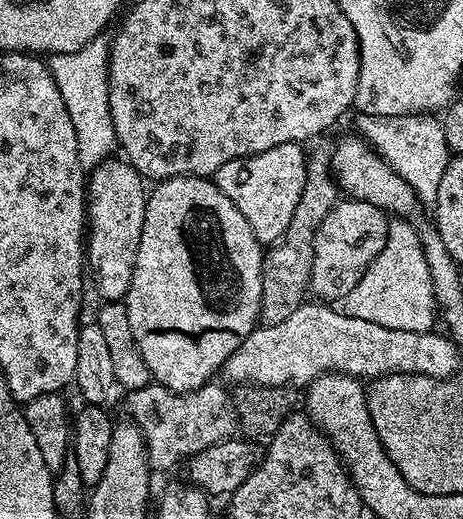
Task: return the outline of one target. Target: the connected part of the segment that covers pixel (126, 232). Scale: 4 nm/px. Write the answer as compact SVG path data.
M104 161L88 174L88 233L84 238L84 258L88 263L89 277L90 274L94 277L94 286L102 300L126 297L136 248L140 248L148 197L148 186L142 175L136 173L129 162L114 161Z

